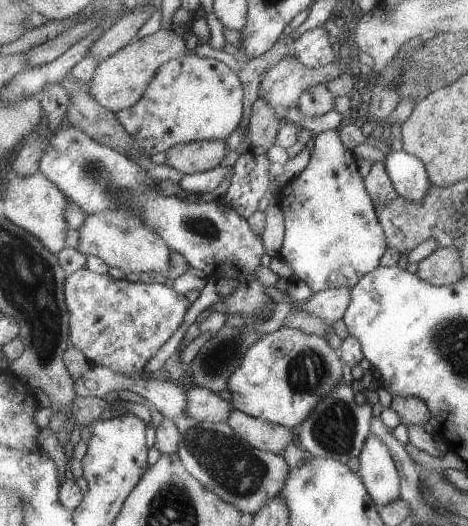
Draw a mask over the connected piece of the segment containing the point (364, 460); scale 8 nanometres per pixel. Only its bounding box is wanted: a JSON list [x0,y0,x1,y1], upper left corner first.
[358,433,403,506]

